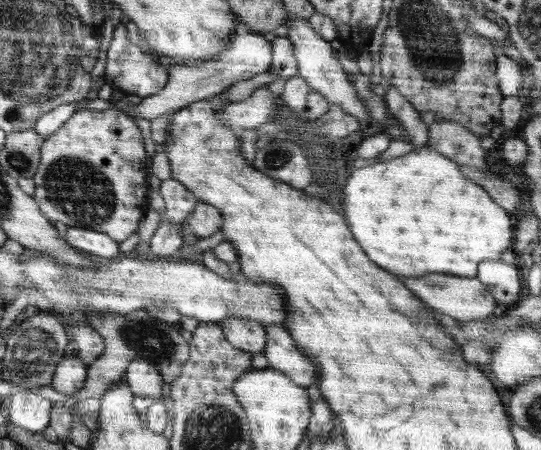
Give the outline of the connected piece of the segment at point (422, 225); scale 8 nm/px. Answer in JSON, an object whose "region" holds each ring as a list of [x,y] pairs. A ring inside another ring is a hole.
{"region":[[[424,145],[421,148],[417,148],[412,152],[393,158],[393,161],[381,161],[381,163],[375,163],[375,165],[369,165],[369,167],[363,167],[363,169],[357,169],[351,173],[347,185],[343,187],[343,198],[345,205],[340,205],[345,219],[347,219],[347,225],[353,233],[353,237],[359,241],[359,245],[363,247],[363,251],[367,253],[367,257],[373,259],[373,263],[377,263],[379,267],[383,267],[385,271],[389,273],[395,273],[395,275],[405,275],[405,277],[423,277],[427,273],[451,273],[451,275],[463,275],[463,277],[475,277],[477,273],[477,263],[485,261],[485,259],[501,259],[501,254],[505,249],[510,249],[512,241],[514,239],[515,221],[507,211],[503,210],[501,206],[498,206],[490,197],[486,191],[483,191],[483,187],[475,185],[473,181],[465,179],[457,167],[458,163],[455,160],[445,157],[442,153],[433,150],[429,145]]]}

